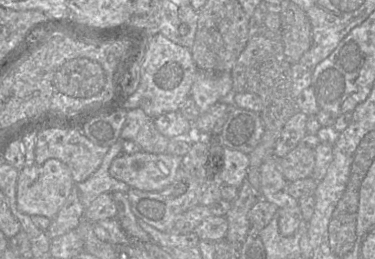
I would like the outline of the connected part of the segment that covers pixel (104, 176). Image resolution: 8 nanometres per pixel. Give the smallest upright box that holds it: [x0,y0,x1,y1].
[75,137,131,208]

